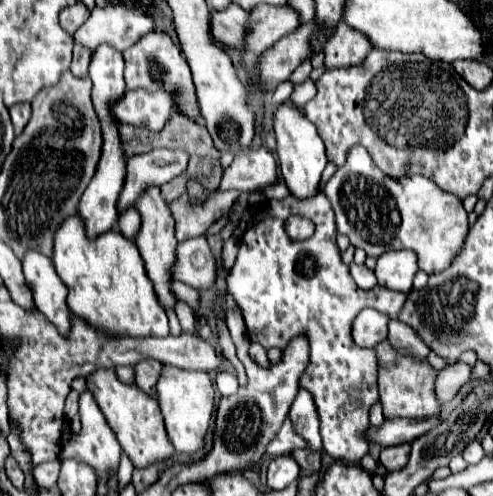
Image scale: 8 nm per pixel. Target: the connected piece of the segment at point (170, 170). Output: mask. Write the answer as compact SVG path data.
M154 148L146 154L136 154L126 160L126 182L118 198L118 214L134 208L142 192L160 186L180 176L188 166L188 156L180 150Z

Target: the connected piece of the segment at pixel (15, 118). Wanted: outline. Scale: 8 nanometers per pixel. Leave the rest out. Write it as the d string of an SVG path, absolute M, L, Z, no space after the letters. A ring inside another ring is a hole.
M30 102L14 104L14 106L10 108L10 116L12 116L12 124L14 124L16 134L22 134L26 122L30 120Z

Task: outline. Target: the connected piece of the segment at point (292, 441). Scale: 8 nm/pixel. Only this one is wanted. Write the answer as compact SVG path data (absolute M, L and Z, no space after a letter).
M286 418L284 424L282 424L282 428L278 430L276 438L268 444L266 454L272 456L272 458L276 458L276 456L292 454L292 452L298 450L298 448L308 448L308 442L306 442L300 434L296 434L296 430L294 430L290 418Z

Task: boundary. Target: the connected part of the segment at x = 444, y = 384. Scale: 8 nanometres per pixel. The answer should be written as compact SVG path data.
M464 362L454 364L454 366L444 368L442 372L438 372L434 392L438 394L438 400L442 402L442 406L448 404L468 380L470 380L470 366L464 364Z

